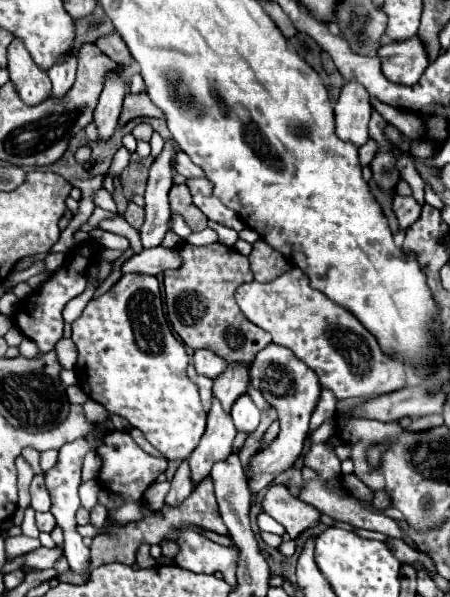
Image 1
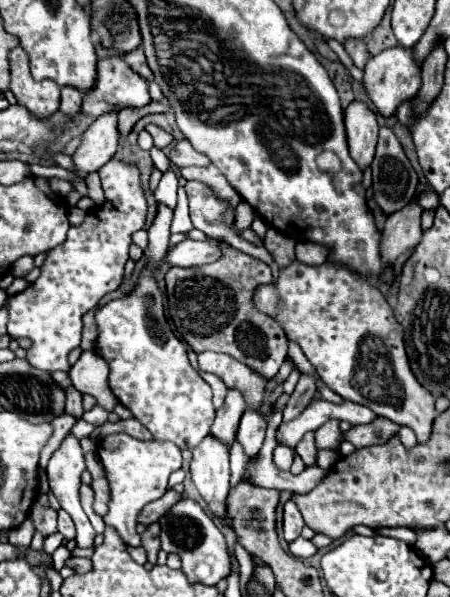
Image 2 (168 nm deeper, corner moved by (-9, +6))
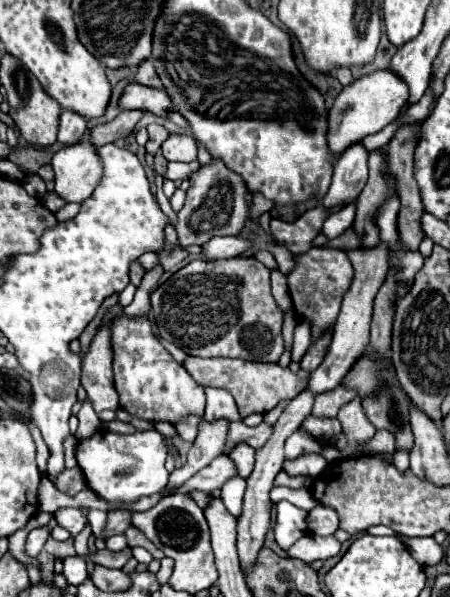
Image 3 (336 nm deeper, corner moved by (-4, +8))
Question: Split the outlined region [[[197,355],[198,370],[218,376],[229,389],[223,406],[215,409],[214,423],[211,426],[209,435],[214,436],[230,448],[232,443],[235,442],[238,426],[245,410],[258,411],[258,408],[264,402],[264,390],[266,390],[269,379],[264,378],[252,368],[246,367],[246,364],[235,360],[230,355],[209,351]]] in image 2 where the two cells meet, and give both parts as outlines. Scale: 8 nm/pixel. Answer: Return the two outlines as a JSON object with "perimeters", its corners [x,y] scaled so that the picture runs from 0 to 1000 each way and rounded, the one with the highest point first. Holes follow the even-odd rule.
{"perimeters":[[[[464,588],[438,595],[442,621],[484,630],[507,652],[520,652],[542,663],[549,685],[573,688],[589,670],[587,653],[598,635],[511,595]]],[[[509,652],[496,680],[478,685],[476,709],[464,729],[511,750],[522,740],[529,714],[547,685],[542,663],[520,652]]]]}

